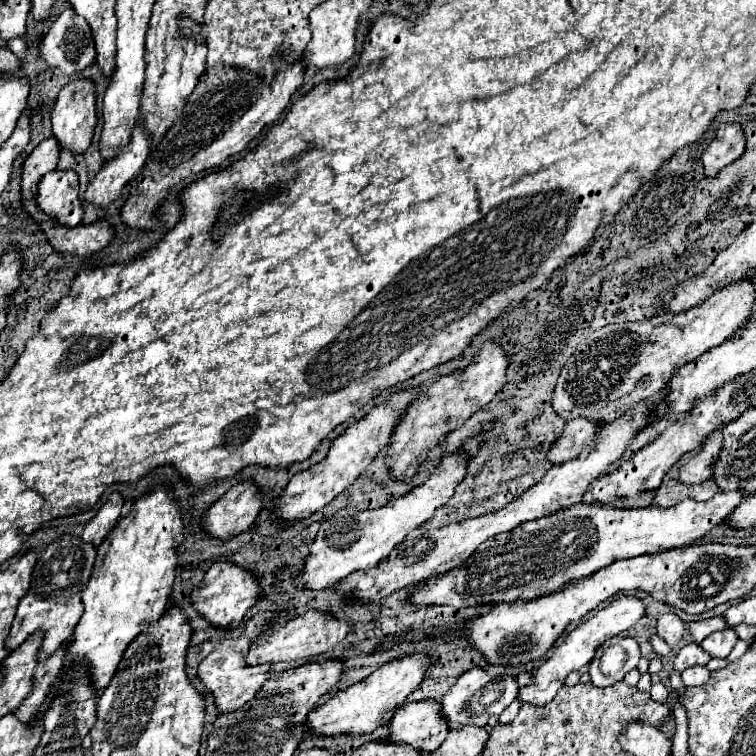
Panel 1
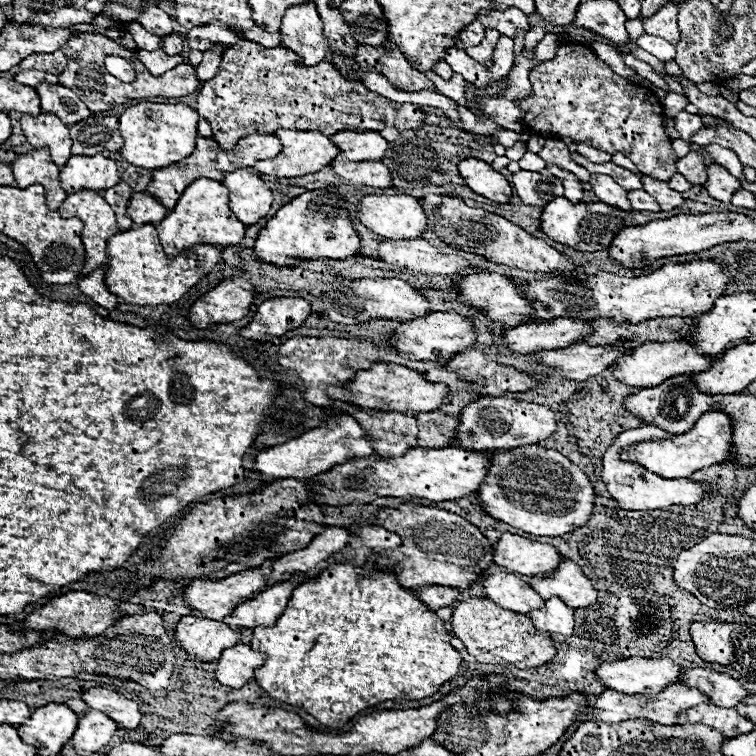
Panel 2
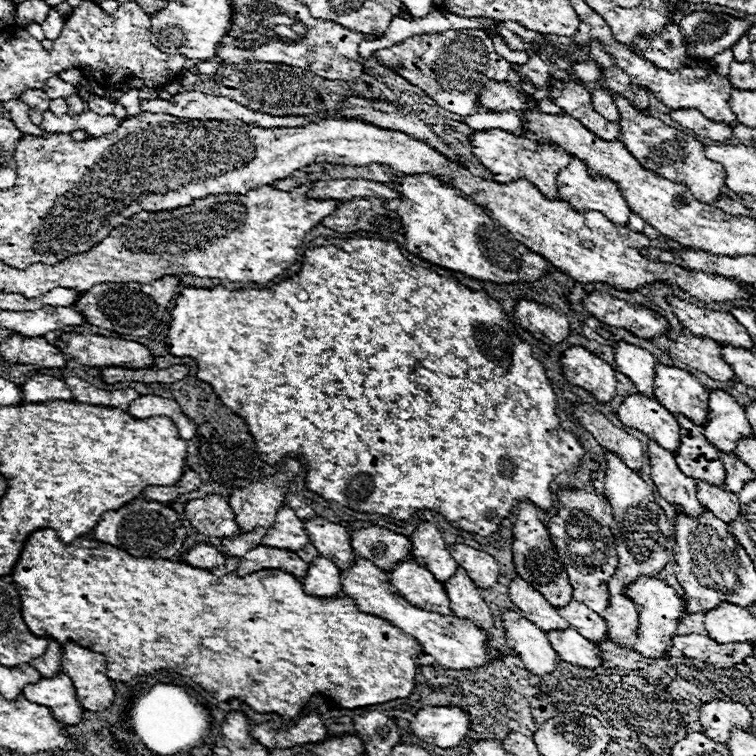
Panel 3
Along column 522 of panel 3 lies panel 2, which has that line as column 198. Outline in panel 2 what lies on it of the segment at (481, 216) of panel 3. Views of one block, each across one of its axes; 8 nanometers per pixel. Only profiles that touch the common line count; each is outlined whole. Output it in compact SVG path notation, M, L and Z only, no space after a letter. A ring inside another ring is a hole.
M146 224L110 236L106 252L108 252L108 264L106 264L108 274L104 274L104 280L108 290L118 298L122 298L126 304L158 306L180 300L192 286L196 286L206 274L210 274L212 268L218 264L222 250L216 246L202 244L192 246L174 260L170 260L166 258L160 246L154 224Z

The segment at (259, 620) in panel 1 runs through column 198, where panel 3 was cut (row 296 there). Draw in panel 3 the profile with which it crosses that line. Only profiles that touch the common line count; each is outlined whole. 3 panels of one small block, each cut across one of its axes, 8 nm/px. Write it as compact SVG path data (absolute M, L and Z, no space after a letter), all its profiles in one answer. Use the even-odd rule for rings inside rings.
M668 294L666 302L672 306L672 312L682 322L682 326L690 328L694 336L708 336L718 344L730 344L730 346L742 346L742 348L754 346L744 326L738 324L732 314L698 308L690 302L680 300L674 294Z

